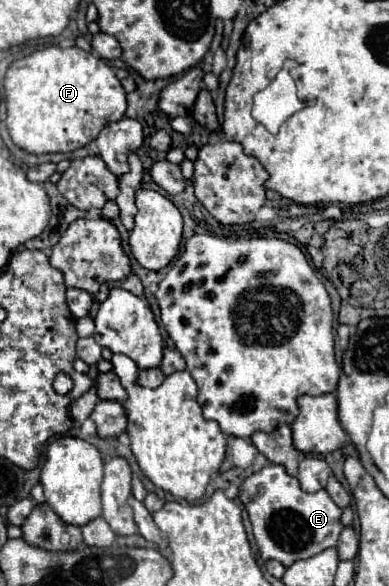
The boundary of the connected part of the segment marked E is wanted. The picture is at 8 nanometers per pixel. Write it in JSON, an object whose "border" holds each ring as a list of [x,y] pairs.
{"border":[[[267,465],[261,471],[253,473],[239,487],[239,499],[245,505],[253,535],[259,547],[259,555],[269,561],[275,559],[285,567],[291,567],[299,559],[309,559],[329,547],[337,545],[341,525],[341,509],[331,501],[325,489],[317,493],[305,493],[299,487],[299,481],[281,465]]]}

